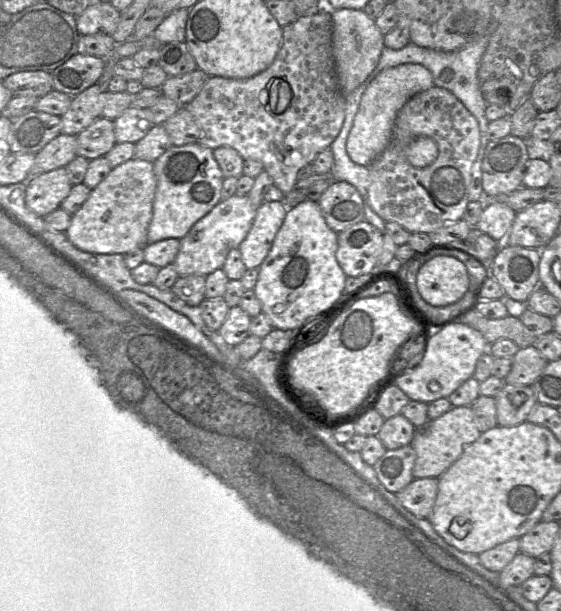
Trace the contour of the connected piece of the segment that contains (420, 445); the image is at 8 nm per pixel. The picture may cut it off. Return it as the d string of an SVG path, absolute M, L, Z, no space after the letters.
M471 406L452 407L440 417L429 420L425 426L416 428L411 442L416 454L413 477L439 479L481 433Z

